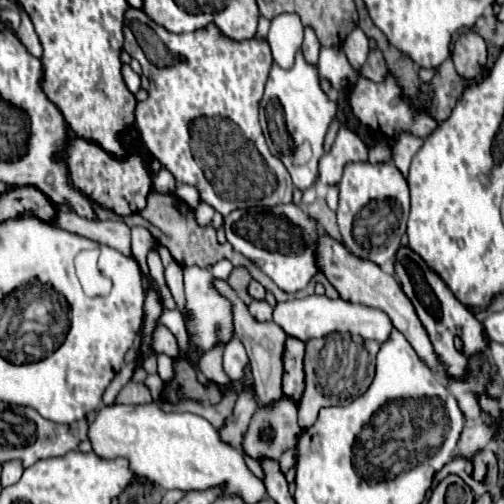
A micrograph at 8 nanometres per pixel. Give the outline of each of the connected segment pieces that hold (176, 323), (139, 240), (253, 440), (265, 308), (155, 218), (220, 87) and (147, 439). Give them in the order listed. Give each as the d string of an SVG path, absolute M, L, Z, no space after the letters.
M164 309L164 319L162 319L162 323L178 337L180 345L182 345L182 341L186 341L186 327L184 327L184 319L182 319L182 315L178 313L178 309L176 309L176 311Z
M134 227L131 229L131 249L134 257L138 259L142 272L149 277L149 269L146 257L155 245L155 240L150 232L143 227Z
M284 397L276 403L276 407L260 407L250 421L242 449L254 459L278 459L286 449L298 443L302 433L296 413L296 405L288 403Z
M252 299L252 303L248 307L250 307L250 315L254 319L258 319L258 321L270 321L272 319L272 307L264 299L262 301Z
M152 191L150 193L150 197L148 197L148 207L142 211L142 213L136 213L136 215L130 215L130 217L124 217L122 221L126 223L126 225L130 225L130 227L134 227L134 219L140 219L142 221L142 225L144 227L152 227L152 229L160 229L162 231L162 235L164 237L168 237L168 249L170 249L170 253L174 255L174 259L180 263L180 265L184 265L184 267L192 267L192 265L198 265L198 267L210 267L210 265L214 265L216 261L220 261L222 257L224 259L230 259L232 263L234 263L234 267L238 267L238 265L242 265L242 267L246 267L248 271L250 271L250 275L252 275L252 279L256 279L256 281L260 281L266 289L270 289L272 293L274 293L274 297L278 299L278 301L286 301L286 299L292 299L294 295L290 295L290 293L280 293L280 289L276 287L276 283L272 283L272 279L268 279L250 259L246 259L244 255L240 255L238 251L234 251L232 247L230 247L230 243L224 243L224 245L220 245L218 241L216 241L216 229L214 229L214 225L210 223L210 225L206 225L206 227L200 227L198 225L198 221L196 221L196 217L194 217L194 211L182 201L182 199L178 199L176 195L158 195L156 191Z
M130 7L124 13L124 49L130 55L136 53L136 43L128 41L130 37L134 37L128 27L130 21L146 21L162 39L162 43L172 53L178 53L178 61L170 67L156 67L148 63L150 97L146 101L138 101L134 113L136 129L140 131L144 145L148 147L152 157L158 159L176 177L178 183L196 185L200 189L202 201L210 203L224 217L230 215L234 209L242 207L274 207L290 203L294 185L290 181L286 167L270 155L258 123L258 103L262 99L264 83L272 67L272 55L268 43L258 39L246 39L246 41L228 39L214 23L190 33L170 33L164 27L152 23L144 11Z
M156 403L104 405L88 427L88 439L98 457L124 457L136 475L148 477L162 489L198 491L226 483L224 493L238 493L246 503L258 503L266 497L262 479L248 471L242 453L222 443L218 431L194 413L164 413Z

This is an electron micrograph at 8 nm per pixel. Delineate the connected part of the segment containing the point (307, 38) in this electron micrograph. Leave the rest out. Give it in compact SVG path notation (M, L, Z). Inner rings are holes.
M308 27L308 29L304 31L304 45L302 45L302 49L304 49L304 55L306 55L306 59L308 59L310 63L314 63L314 61L318 59L318 47L320 47L318 37L316 37L314 29Z

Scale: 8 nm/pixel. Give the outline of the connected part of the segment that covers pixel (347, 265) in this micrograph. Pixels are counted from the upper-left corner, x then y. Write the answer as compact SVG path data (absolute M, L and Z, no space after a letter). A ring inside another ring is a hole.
M324 233L324 239L320 239L320 271L322 271L322 273L328 277L328 281L336 287L336 291L340 293L340 297L342 297L344 301L358 303L358 305L366 305L366 307L374 307L374 309L382 309L384 313L388 313L388 317L392 319L394 327L404 333L404 337L410 341L410 345L416 349L416 353L418 353L432 369L440 369L440 371L444 373L444 369L442 369L440 361L436 359L436 353L434 353L434 349L432 349L432 343L430 343L430 339L428 339L428 335L426 335L426 331L424 331L424 327L422 327L422 323L420 323L420 319L418 319L418 315L416 315L416 311L414 311L410 299L406 297L404 291L402 291L402 287L400 287L400 283L398 283L392 275L384 273L376 263L352 255L342 243L334 241L328 233Z

